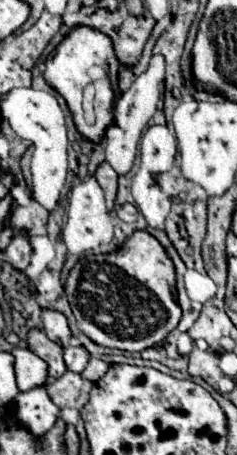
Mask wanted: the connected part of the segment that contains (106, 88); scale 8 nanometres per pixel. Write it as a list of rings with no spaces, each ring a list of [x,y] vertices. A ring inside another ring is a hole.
[[[76,27],[74,31],[70,31],[70,35],[56,47],[56,51],[46,59],[46,71],[44,71],[44,79],[50,87],[54,87],[66,101],[74,125],[80,131],[82,137],[86,137],[92,143],[100,143],[106,129],[114,123],[114,101],[116,101],[116,91],[112,87],[110,75],[108,75],[108,61],[112,61],[114,49],[110,39],[106,39],[106,35],[102,35],[100,31],[90,31],[90,27]],[[86,85],[94,85],[96,95],[94,95],[94,113],[96,113],[96,123],[90,127],[84,121],[82,115],[82,91]]]

